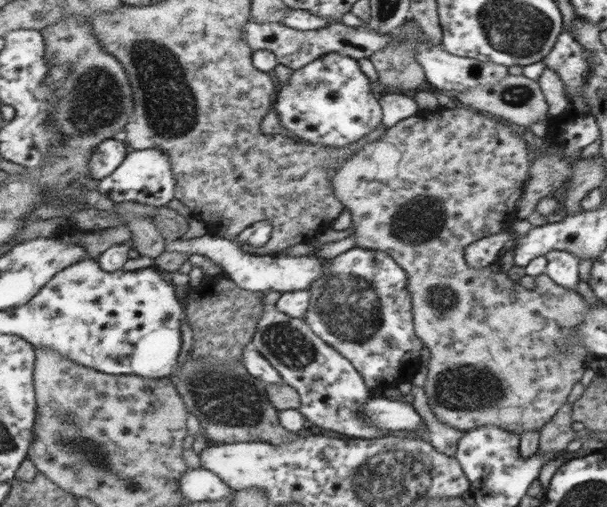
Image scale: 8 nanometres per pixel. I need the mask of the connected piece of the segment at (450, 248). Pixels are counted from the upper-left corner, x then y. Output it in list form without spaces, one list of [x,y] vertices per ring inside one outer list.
[[[462,106],[455,109],[439,109],[434,112],[422,111],[416,116],[399,121],[394,127],[385,131],[377,141],[363,145],[355,155],[345,159],[335,169],[335,175],[331,177],[331,183],[334,184],[338,198],[342,200],[343,206],[351,214],[353,233],[349,236],[354,237],[355,247],[384,251],[406,270],[409,276],[410,294],[413,296],[414,327],[419,339],[423,340],[423,345],[429,349],[430,353],[424,392],[436,418],[459,430],[497,426],[520,436],[527,431],[540,432],[543,425],[565,404],[573,385],[581,381],[591,359],[587,348],[581,344],[577,336],[577,331],[589,309],[578,292],[569,291],[557,285],[549,276],[535,276],[535,289],[525,289],[519,281],[509,278],[507,272],[493,272],[490,266],[473,268],[468,262],[467,246],[480,239],[512,229],[511,223],[517,220],[517,215],[507,213],[507,211],[515,211],[515,199],[521,199],[525,179],[527,179],[527,155],[525,155],[523,139],[513,131],[509,137],[509,125],[506,121]]]

